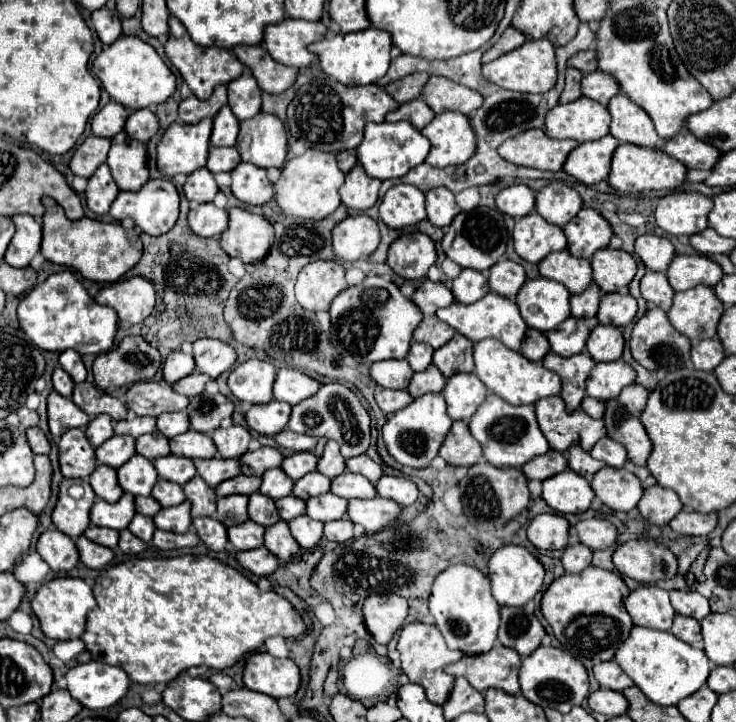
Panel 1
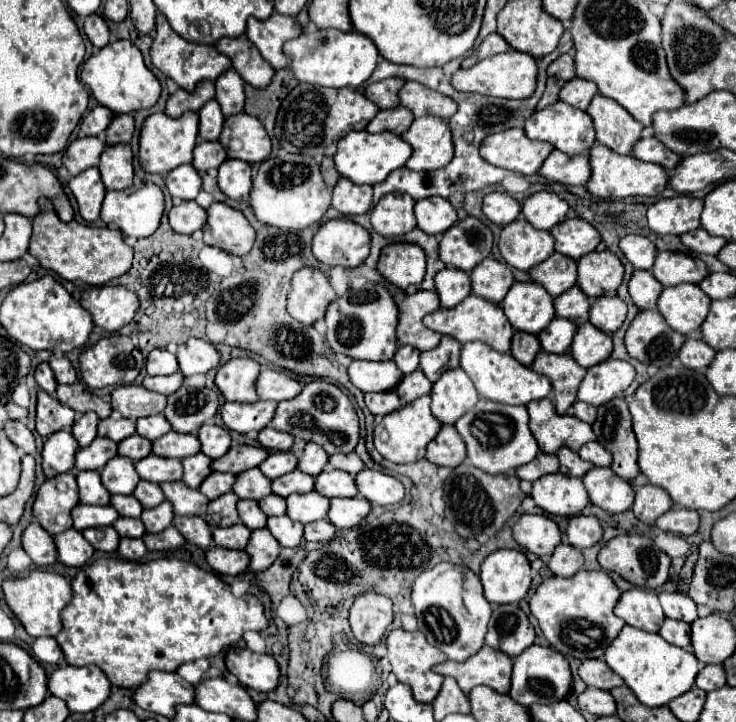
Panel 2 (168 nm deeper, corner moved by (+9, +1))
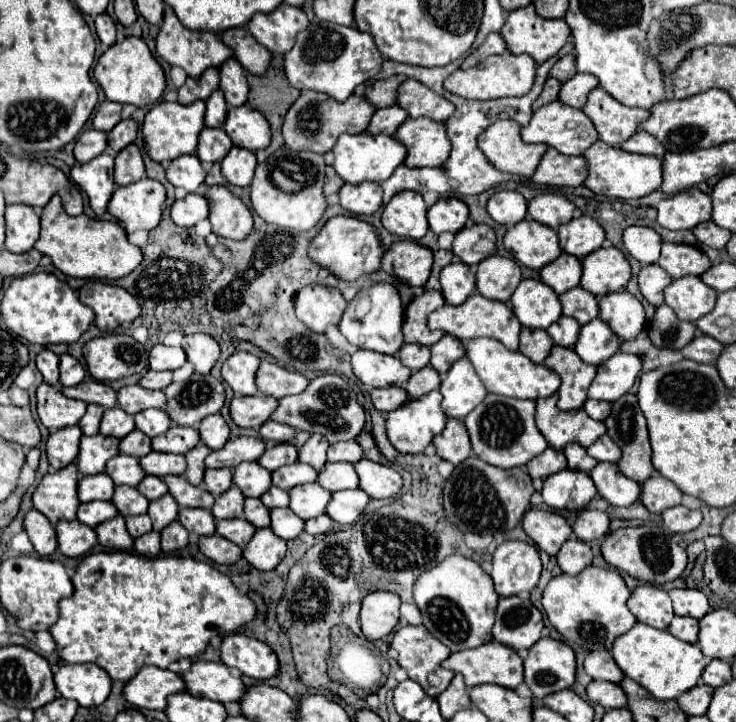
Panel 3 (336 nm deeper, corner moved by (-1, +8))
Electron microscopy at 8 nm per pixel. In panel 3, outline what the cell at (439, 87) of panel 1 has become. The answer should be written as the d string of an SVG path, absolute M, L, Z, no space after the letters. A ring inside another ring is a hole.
M406 79L398 87L398 99L396 105L402 107L408 117L428 117L434 121L446 121L452 115L452 103L440 97L438 93L432 93L426 89L426 85L420 85L420 81Z

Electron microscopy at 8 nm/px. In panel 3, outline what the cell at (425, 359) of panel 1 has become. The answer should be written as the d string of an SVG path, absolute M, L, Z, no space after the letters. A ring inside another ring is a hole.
M404 343L398 351L400 361L410 367L412 371L418 371L430 363L430 347L418 345L418 343Z

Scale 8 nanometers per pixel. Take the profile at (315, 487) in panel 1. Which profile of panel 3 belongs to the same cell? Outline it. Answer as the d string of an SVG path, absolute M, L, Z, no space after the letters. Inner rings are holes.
M304 463L284 465L276 471L272 471L272 483L284 491L290 491L292 487L302 485L302 483L312 483L312 481L316 481L316 477L318 477L318 471Z

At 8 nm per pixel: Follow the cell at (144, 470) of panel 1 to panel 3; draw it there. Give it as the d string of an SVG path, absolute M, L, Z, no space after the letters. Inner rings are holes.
M116 455L108 461L108 469L106 473L110 475L110 479L114 481L114 485L130 485L130 487L136 487L142 477L146 475L140 465L138 465L138 459L136 457L126 457L126 455Z

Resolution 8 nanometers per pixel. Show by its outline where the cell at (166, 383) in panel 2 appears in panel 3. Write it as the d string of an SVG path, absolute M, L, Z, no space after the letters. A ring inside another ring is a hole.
M148 371L138 385L144 389L166 389L172 383L172 371Z

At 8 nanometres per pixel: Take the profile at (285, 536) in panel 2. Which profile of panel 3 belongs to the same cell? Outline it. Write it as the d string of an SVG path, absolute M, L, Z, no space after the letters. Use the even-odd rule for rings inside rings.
M272 509L270 511L272 525L270 529L284 541L290 541L292 537L298 537L304 531L304 521L296 517L290 509Z

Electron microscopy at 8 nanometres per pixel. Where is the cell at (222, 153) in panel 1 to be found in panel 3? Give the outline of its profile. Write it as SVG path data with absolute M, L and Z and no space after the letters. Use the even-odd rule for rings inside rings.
M204 127L200 133L196 155L202 163L216 163L216 161L222 161L222 157L226 157L230 149L232 149L232 141L224 129Z

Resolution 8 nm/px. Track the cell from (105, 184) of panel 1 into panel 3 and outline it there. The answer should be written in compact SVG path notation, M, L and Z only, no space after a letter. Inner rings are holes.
M102 153L88 163L74 165L70 171L74 183L78 183L88 193L90 207L96 215L106 213L108 201L116 189L112 181L112 169L114 169L114 157Z

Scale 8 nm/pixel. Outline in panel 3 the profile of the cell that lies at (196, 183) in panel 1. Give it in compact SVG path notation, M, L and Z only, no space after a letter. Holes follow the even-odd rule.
M182 155L176 157L168 169L166 169L166 179L174 185L174 187L182 187L188 193L196 191L198 185L204 183L206 171L200 165L200 159L196 155Z

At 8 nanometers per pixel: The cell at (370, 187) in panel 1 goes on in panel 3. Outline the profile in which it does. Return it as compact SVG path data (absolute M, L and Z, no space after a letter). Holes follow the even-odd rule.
M370 181L364 185L342 185L338 195L340 205L354 215L374 215L382 207L380 185L372 185Z

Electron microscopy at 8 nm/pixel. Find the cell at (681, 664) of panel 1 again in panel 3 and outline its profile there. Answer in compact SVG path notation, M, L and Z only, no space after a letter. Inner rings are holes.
M636 623L628 633L620 635L614 641L612 655L614 655L616 665L622 669L622 673L634 679L636 683L640 683L642 687L646 687L654 697L676 699L678 695L682 695L684 691L692 689L698 683L706 667L704 655L698 645L684 643L672 637L668 631L654 629L644 623Z

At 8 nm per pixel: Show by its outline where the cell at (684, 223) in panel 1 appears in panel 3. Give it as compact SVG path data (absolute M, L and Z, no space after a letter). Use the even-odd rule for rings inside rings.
M692 187L660 201L658 223L670 231L692 229L698 223L708 221L710 213L712 213L710 197Z

